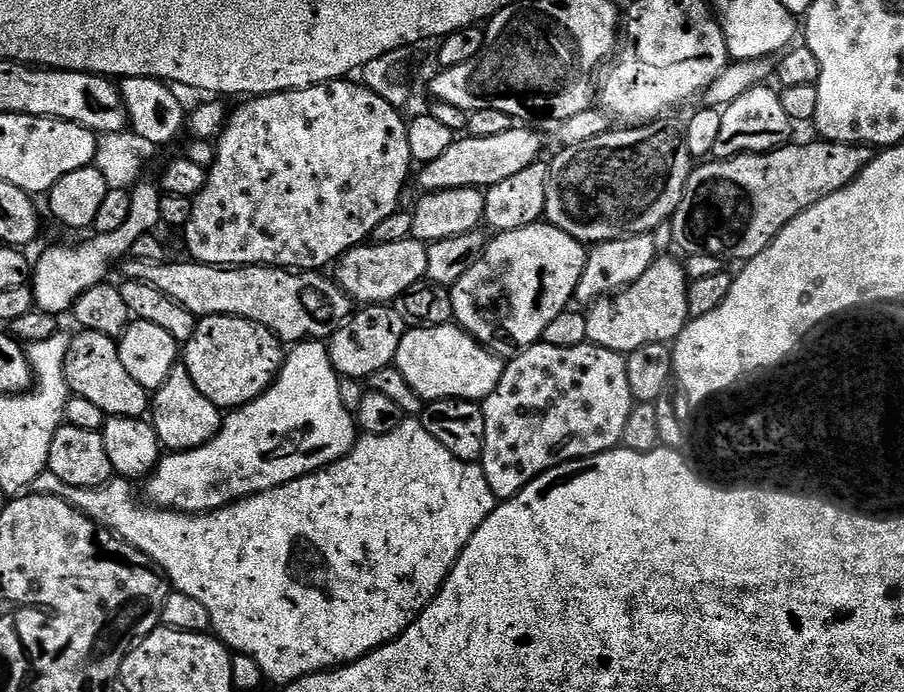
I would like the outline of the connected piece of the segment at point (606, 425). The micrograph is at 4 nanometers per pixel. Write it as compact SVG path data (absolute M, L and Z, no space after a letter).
M541 342L515 355L505 363L496 389L482 401L486 442L478 463L486 474L486 482L490 482L490 490L500 502L518 495L527 484L534 482L534 478L551 468L612 451L620 444L622 429L634 403L626 375L625 353L587 342L578 346L550 346Z

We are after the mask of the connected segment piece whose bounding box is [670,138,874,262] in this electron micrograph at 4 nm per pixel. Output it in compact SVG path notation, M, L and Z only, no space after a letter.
M816 138L813 144L796 143L789 142L772 152L753 152L732 156L728 160L712 158L697 163L688 176L682 198L670 221L673 242L684 254L714 255L725 262L752 260L790 221L798 218L798 214L854 182L874 155L871 147L862 144L843 144L823 138Z

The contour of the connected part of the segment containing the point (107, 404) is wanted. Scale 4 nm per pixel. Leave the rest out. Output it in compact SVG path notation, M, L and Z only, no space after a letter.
M83 330L77 333L72 336L70 350L66 354L66 382L69 393L94 402L94 406L98 406L98 410L102 410L105 417L147 417L150 412L150 393L138 386L138 382L134 382L130 374L126 374L126 366L122 366L119 343L106 334Z

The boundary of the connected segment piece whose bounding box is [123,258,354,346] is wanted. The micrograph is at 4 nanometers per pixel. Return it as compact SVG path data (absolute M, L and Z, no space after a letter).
M129 259L123 265L124 276L129 280L141 280L150 286L154 286L158 290L162 290L162 294L166 294L166 298L174 298L174 302L178 302L178 306L186 306L186 310L190 310L197 318L205 316L241 316L243 320L253 320L262 326L266 326L271 332L281 340L285 345L295 346L305 340L324 340L332 335L338 322L343 322L352 315L354 311L353 301L343 290L336 285L335 279L328 280L316 270L285 270L283 268L274 268L271 266L217 266L215 264L198 264L195 262L187 262L188 264L166 264L167 262L153 262L150 260Z

